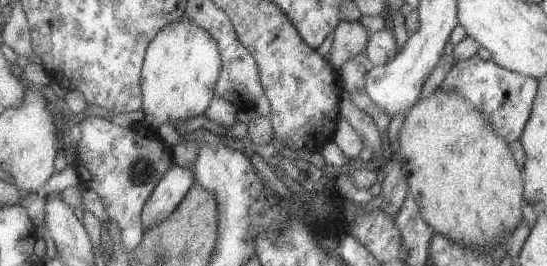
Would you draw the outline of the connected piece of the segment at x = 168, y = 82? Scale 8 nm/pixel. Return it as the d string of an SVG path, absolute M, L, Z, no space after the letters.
M189 18L163 26L147 48L141 74L144 126L158 130L162 124L169 123L175 127L181 120L205 113L216 96L215 88L221 68L217 42L211 38L211 34L207 34L207 30L195 26L195 22Z

